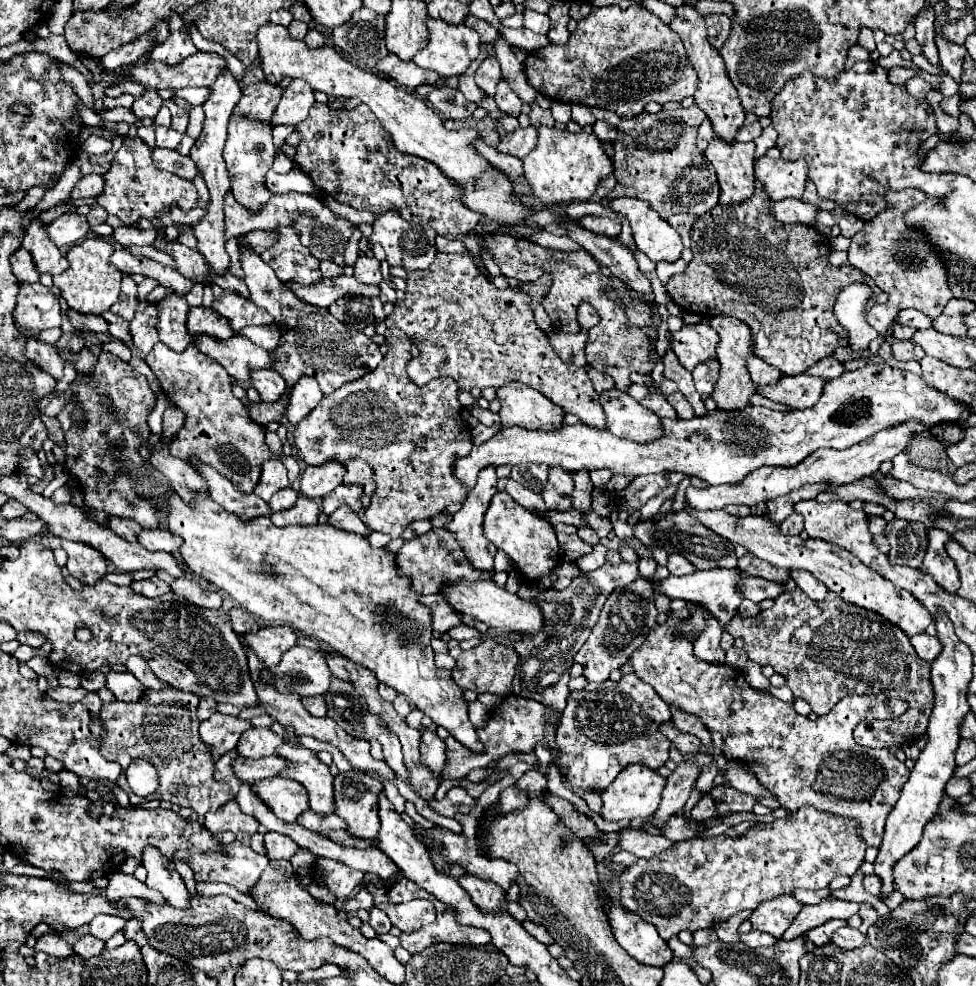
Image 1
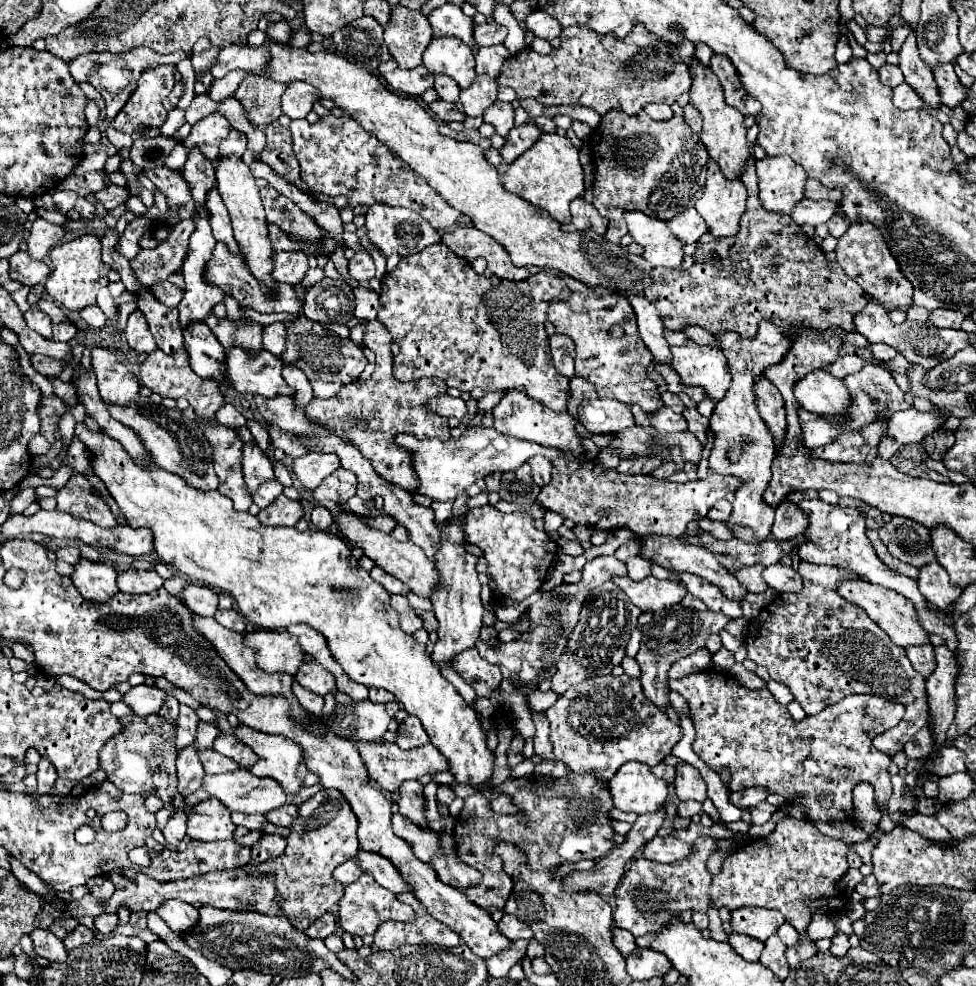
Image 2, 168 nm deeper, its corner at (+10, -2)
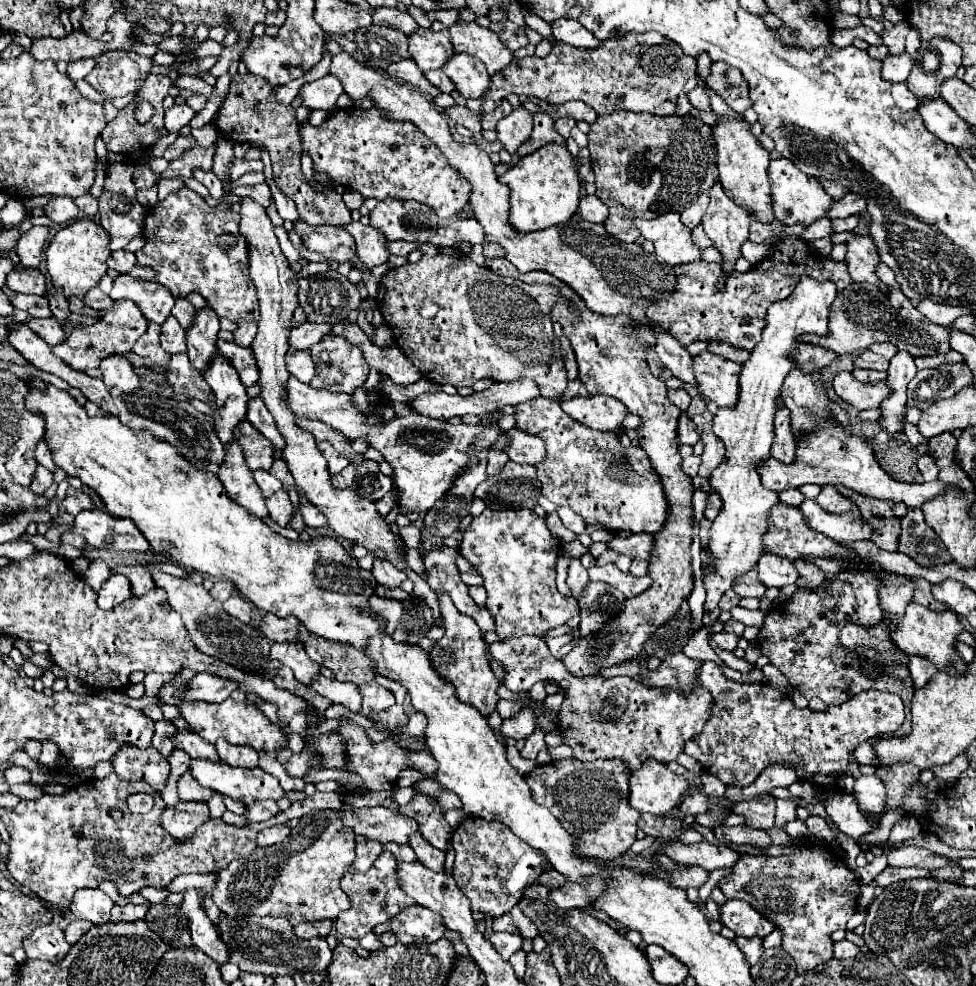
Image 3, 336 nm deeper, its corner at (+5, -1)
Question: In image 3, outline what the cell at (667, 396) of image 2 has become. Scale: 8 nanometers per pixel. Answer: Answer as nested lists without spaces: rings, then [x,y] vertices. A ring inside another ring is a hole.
[[[668,389],[668,399],[680,409],[686,411],[686,407],[690,405],[690,395],[684,389]]]

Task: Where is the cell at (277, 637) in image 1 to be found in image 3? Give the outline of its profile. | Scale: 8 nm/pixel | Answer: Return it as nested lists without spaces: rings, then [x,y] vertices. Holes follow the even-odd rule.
[[[274,643],[270,649],[270,659],[280,661],[282,665],[290,667],[296,675],[296,679],[304,685],[310,685],[316,675],[320,675],[320,665],[314,663],[302,643]]]

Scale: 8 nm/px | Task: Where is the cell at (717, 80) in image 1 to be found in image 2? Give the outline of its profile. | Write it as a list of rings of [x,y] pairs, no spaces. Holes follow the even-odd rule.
[[[693,58],[689,64],[689,72],[693,78],[693,86],[689,90],[689,94],[691,94],[689,104],[693,104],[699,110],[699,114],[703,116],[703,132],[699,134],[699,138],[703,142],[703,146],[707,148],[709,156],[721,166],[723,174],[727,178],[739,178],[747,158],[753,152],[753,144],[745,138],[747,130],[743,126],[743,114],[725,104],[721,84],[717,82],[717,78],[709,66],[703,66],[697,58]]]

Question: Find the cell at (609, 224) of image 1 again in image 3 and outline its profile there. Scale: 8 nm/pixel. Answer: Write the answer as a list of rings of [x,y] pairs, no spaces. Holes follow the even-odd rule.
[[[584,195],[580,199],[580,207],[578,207],[578,215],[584,221],[592,221],[592,223],[602,223],[608,217],[608,209],[606,205],[596,197],[596,195]]]

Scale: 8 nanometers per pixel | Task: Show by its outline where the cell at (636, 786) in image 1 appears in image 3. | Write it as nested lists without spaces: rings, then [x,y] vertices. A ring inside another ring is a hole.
[[[648,759],[630,775],[630,805],[640,813],[666,815],[690,791],[684,775],[672,773],[664,763]]]

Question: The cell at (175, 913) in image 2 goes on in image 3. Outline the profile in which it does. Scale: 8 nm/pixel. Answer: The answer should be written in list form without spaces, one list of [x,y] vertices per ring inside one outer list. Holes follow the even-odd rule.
[[[186,891],[184,901],[180,905],[180,911],[190,919],[190,935],[194,945],[204,951],[214,963],[224,965],[230,959],[230,951],[226,949],[226,943],[222,937],[218,937],[216,927],[208,919],[208,915],[202,911],[198,903],[198,893],[196,891]]]

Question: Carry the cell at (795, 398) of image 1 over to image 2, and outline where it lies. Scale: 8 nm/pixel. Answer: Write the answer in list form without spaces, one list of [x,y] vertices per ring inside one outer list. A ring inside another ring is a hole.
[[[823,370],[797,380],[793,394],[799,406],[813,414],[841,414],[849,406],[849,392],[843,382]]]

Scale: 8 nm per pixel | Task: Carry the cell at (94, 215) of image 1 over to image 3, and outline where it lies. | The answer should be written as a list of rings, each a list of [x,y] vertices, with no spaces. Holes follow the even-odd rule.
[[[82,195],[82,197],[76,197],[74,203],[78,205],[78,209],[88,215],[88,217],[96,217],[98,215],[98,199],[92,197],[92,195]]]

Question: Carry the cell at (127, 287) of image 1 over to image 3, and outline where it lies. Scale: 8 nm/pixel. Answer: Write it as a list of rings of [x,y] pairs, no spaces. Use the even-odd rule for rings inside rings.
[[[120,275],[114,281],[114,287],[110,291],[112,299],[132,299],[144,317],[150,317],[150,321],[162,325],[166,317],[170,315],[170,309],[174,307],[172,293],[154,283],[154,281],[142,281],[132,275]]]

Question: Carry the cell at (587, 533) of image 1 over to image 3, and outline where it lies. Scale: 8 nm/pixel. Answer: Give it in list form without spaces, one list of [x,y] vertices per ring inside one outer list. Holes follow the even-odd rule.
[[[574,379],[574,381],[568,383],[566,393],[562,395],[562,401],[568,401],[568,399],[572,399],[572,397],[586,397],[586,395],[588,395],[588,391],[586,391],[586,387],[582,385],[582,381],[580,381],[580,379]]]

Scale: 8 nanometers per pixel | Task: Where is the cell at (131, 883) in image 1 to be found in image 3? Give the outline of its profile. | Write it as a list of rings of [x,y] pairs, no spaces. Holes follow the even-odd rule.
[[[80,889],[78,893],[74,893],[70,911],[76,913],[78,919],[88,919],[94,925],[104,925],[110,921],[112,907],[114,901],[100,889]]]

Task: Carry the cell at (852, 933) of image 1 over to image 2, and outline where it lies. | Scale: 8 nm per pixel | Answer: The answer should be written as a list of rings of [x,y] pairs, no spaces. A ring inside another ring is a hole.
[[[837,932],[833,938],[831,938],[831,954],[833,956],[845,956],[847,950],[849,950],[849,936],[843,934],[843,932]]]

